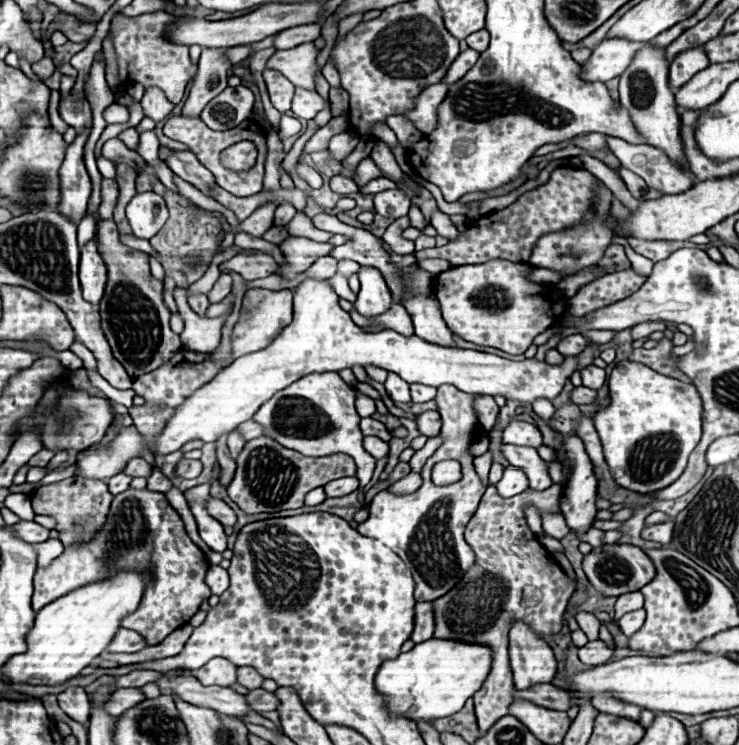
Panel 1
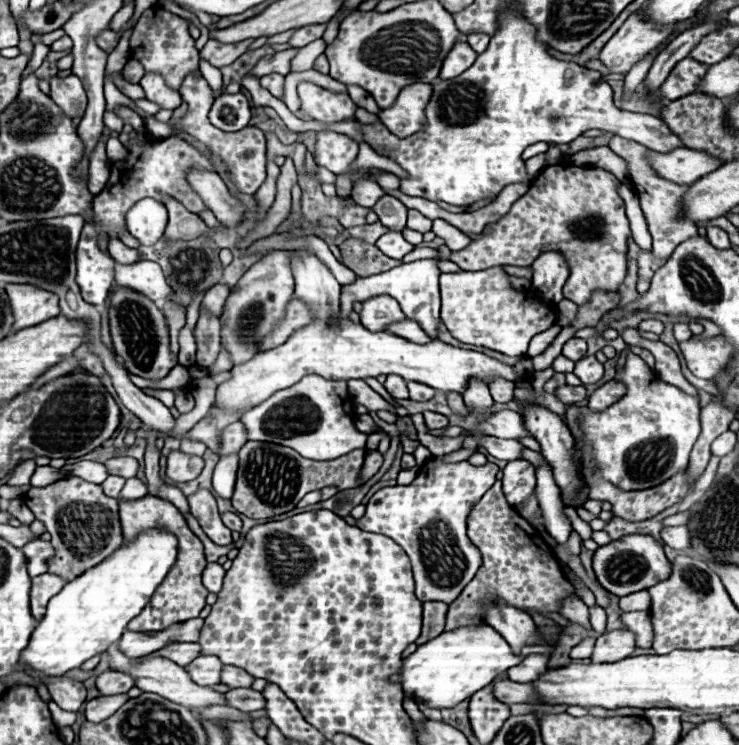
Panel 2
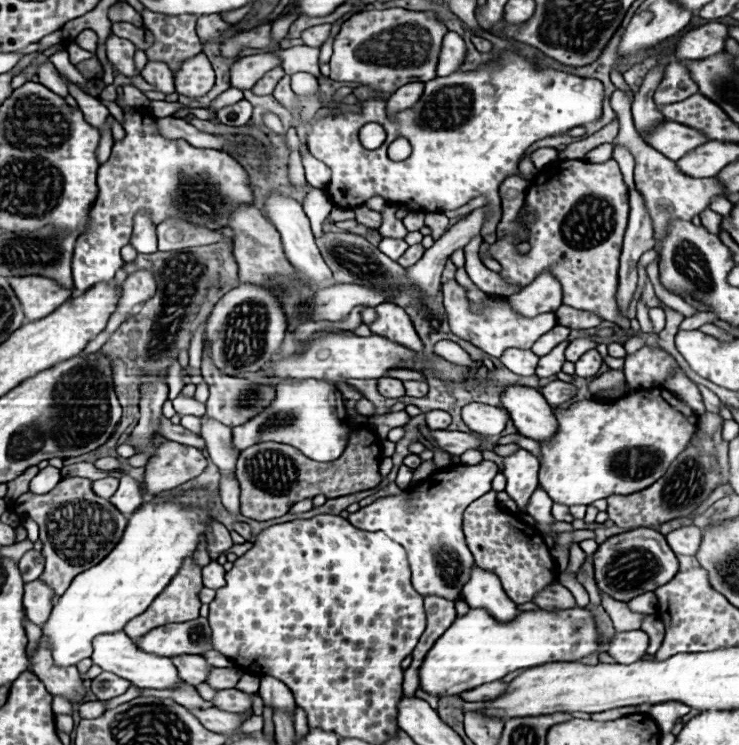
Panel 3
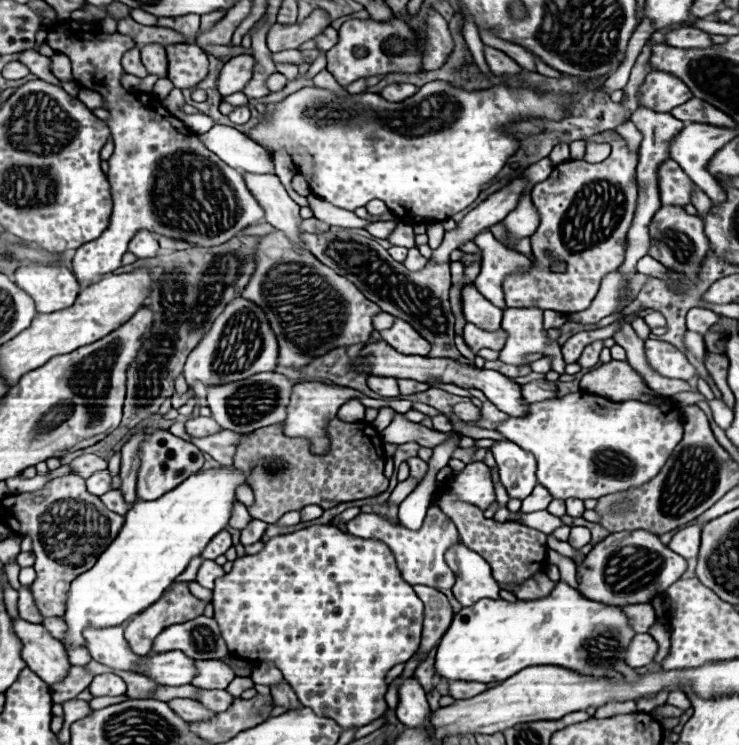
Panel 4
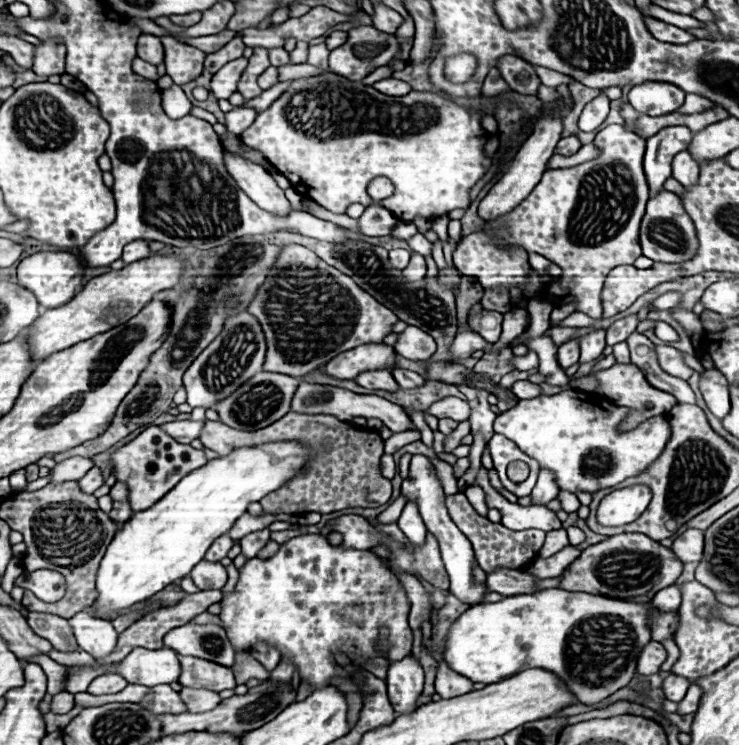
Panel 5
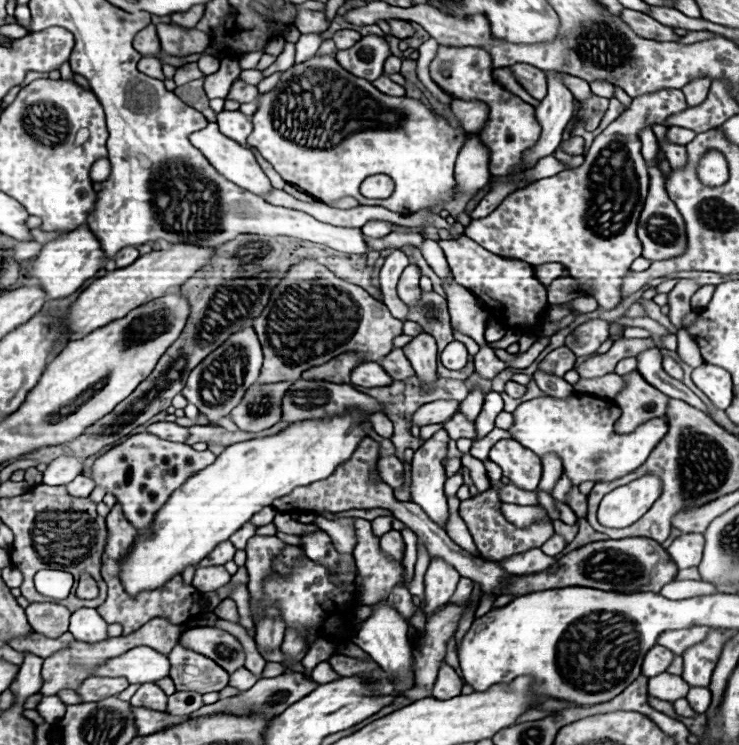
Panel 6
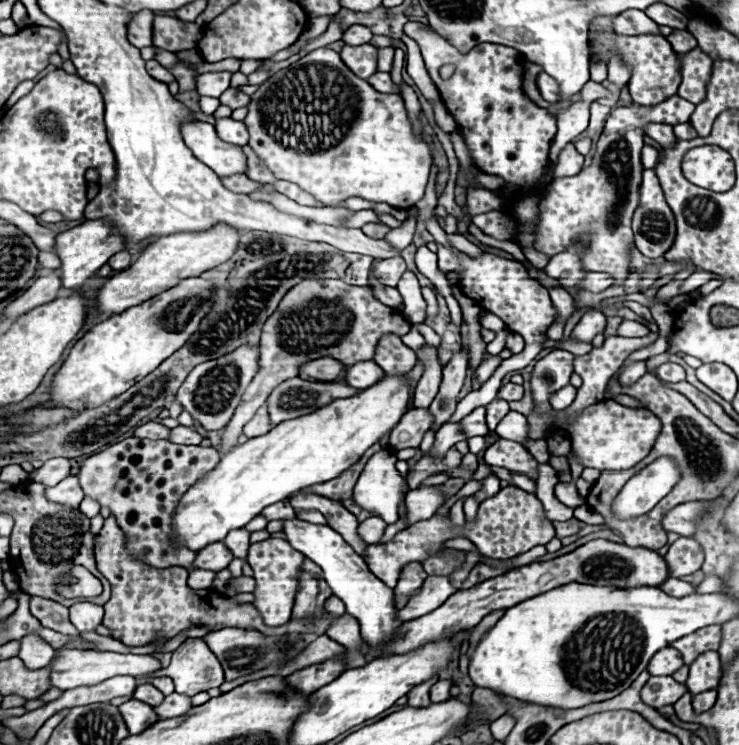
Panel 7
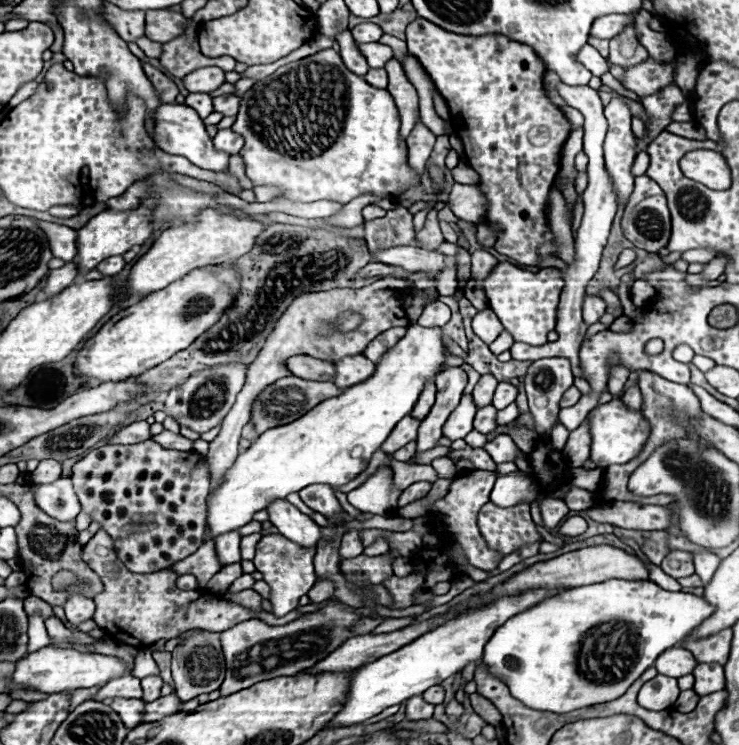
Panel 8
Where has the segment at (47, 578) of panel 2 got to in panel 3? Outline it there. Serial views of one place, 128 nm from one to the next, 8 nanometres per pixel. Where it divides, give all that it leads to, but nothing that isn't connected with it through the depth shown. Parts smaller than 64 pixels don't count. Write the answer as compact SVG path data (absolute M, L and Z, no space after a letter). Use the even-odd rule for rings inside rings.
M40 580L24 584L24 610L30 622L44 626L52 610L52 596L54 590Z

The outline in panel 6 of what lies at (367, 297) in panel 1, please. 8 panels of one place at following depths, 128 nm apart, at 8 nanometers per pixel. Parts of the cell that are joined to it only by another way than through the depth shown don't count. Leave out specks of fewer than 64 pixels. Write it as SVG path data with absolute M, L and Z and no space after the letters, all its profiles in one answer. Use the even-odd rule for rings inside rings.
M422 332L418 336L412 338L412 342L408 346L402 348L406 358L410 360L412 368L416 370L416 376L422 382L432 384L436 380L436 340Z

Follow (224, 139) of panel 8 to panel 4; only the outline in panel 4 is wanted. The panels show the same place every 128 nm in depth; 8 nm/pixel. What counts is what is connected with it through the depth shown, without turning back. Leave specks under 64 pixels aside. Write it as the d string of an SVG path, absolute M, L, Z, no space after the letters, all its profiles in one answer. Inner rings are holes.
M248 106L234 108L234 110L228 114L228 118L230 118L234 124L246 124L248 118L250 118L250 110L248 110Z

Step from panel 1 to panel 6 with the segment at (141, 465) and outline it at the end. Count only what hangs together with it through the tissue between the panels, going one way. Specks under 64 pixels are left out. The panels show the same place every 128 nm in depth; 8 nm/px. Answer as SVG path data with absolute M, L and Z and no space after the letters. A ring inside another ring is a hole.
M60 456L52 460L44 472L44 484L48 486L64 486L72 482L72 478L82 474L82 460L72 458L72 456Z

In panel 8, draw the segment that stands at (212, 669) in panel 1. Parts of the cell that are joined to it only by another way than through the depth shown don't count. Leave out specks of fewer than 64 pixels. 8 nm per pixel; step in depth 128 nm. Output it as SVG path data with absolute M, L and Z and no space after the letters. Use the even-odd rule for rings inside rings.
M48 646L44 650L32 652L26 658L22 658L16 664L16 672L12 674L12 680L16 684L24 684L24 686L38 690L38 692L56 694L56 692L68 692L68 690L78 690L78 688L100 686L100 684L106 684L108 680L120 678L124 674L130 674L130 668L128 668L126 662L122 662L116 656L84 654L84 652L78 652L78 650Z

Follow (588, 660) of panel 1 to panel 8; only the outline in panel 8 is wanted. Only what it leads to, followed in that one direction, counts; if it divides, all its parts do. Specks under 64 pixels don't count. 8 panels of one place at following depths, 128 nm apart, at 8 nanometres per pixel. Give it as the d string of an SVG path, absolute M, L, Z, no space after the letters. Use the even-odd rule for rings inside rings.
M668 648L664 654L660 654L660 658L656 658L654 668L658 670L658 674L668 674L672 678L680 678L684 674L692 674L692 668L698 662L694 660L692 652L684 650L684 648Z

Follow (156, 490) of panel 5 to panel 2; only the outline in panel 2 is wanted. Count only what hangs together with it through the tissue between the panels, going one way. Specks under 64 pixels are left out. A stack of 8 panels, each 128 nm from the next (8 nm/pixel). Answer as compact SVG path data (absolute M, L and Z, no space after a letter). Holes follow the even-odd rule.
M170 452L166 476L172 482L190 482L202 472L202 468L204 468L204 460L200 456L192 456L184 452Z

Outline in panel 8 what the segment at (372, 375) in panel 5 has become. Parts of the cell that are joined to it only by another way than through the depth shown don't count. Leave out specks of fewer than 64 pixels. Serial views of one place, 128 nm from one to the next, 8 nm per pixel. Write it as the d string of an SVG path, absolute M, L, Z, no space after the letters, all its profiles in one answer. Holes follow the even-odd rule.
M354 356L354 358L342 358L336 362L336 378L334 384L338 388L348 388L354 384L360 384L368 380L376 370L374 362L368 362L364 356Z

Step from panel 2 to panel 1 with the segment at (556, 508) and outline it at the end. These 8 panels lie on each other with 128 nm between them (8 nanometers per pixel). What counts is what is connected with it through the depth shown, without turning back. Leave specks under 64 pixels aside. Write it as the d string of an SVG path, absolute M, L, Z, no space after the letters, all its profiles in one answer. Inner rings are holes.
M556 512L556 514L544 514L542 516L542 528L544 528L544 532L548 534L548 536L552 536L552 538L564 538L568 532L570 532L570 528L566 526L566 522L564 522L564 516L560 514L560 512Z

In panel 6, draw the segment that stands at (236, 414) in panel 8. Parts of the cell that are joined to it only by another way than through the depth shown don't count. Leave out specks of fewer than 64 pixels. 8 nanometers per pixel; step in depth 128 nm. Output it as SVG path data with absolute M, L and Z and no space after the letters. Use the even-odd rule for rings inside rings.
M300 260L288 268L286 276L272 290L268 306L258 318L254 318L254 330L264 348L264 366L258 380L262 384L282 380L294 382L304 370L320 366L344 352L364 352L368 360L378 362L392 350L392 340L402 334L402 324L404 322L394 318L380 300L374 300L366 290L360 290L360 286L336 278L316 260Z

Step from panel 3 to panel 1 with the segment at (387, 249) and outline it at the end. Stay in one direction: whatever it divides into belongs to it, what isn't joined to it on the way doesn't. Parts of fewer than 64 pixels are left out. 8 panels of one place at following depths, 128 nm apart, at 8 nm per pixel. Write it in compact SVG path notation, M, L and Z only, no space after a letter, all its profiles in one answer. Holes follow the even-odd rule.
M402 216L402 218L396 218L384 232L382 240L384 244L388 246L388 250L394 254L410 254L410 252L415 252L414 242L410 240L402 240L402 230L406 230L410 226L408 222L408 216Z

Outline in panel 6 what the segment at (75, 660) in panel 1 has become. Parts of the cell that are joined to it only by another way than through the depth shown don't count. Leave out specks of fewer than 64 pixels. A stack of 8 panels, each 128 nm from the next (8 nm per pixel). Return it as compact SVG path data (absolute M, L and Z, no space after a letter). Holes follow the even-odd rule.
M348 410L348 414L344 416L294 422L290 428L270 438L256 438L228 446L212 466L196 472L176 490L176 494L168 498L168 502L156 512L156 518L148 532L140 532L136 536L130 552L118 562L118 578L124 592L128 592L128 596L136 596L140 592L164 586L164 582L168 582L172 576L182 574L188 566L196 566L216 548L216 544L228 540L230 534L234 534L244 522L252 518L252 514L256 514L264 506L270 506L274 498L286 496L298 486L328 478L340 462L352 456L358 442L366 436L366 428L372 428L368 416L358 414L356 410Z

